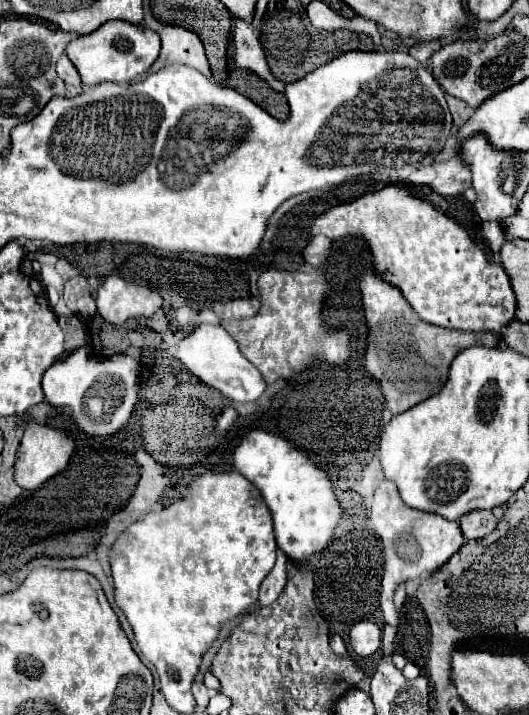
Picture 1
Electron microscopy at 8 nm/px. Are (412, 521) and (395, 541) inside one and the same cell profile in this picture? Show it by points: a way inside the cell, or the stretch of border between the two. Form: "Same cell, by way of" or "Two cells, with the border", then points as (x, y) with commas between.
Same cell, by way of (404, 534)

